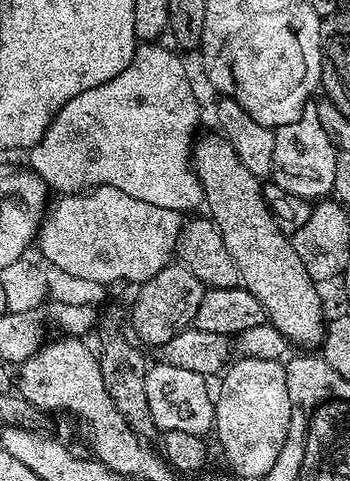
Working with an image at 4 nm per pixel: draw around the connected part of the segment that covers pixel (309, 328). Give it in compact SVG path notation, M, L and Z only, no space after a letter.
M222 134L207 135L193 147L193 163L199 184L203 186L203 202L209 217L223 234L225 249L233 257L239 270L242 286L246 287L257 301L261 301L263 314L292 344L304 343L311 349L322 344L325 334L323 299L315 280L305 273L297 249L279 228L275 215L263 196L260 176L249 173L241 165L241 157L233 153L233 145Z

